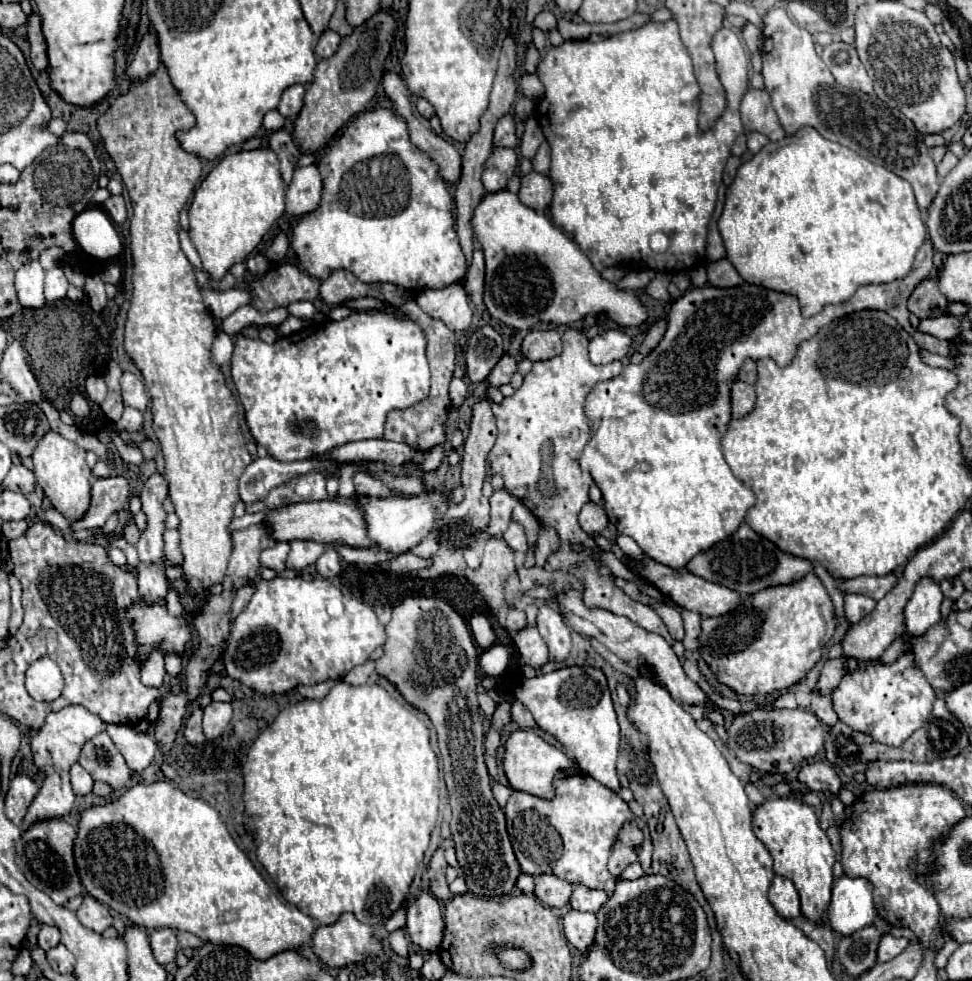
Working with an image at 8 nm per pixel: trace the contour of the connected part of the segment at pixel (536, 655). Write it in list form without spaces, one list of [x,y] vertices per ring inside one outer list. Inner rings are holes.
[[[525,628],[521,632],[517,632],[513,636],[513,642],[521,654],[521,662],[533,666],[535,670],[539,670],[543,664],[547,664],[549,660],[549,652],[547,646],[541,638],[541,634],[537,632],[537,628]]]

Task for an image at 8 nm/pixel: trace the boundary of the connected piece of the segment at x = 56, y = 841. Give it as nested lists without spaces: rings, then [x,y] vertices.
[[[53,818],[31,826],[27,832],[21,834],[19,844],[15,846],[17,850],[15,862],[25,874],[25,878],[61,906],[65,906],[67,900],[83,892],[83,884],[79,882],[79,872],[75,870],[73,844],[75,844],[75,828],[69,826],[63,818]]]

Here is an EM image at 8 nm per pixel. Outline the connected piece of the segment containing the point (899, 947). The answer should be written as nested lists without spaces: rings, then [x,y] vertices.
[[[885,934],[879,942],[879,950],[877,950],[877,962],[887,962],[893,956],[901,954],[907,948],[909,940],[907,938],[895,938],[891,934]]]

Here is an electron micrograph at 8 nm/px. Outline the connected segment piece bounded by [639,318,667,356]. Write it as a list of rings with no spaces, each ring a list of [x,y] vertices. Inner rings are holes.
[[[661,318],[661,320],[657,320],[657,322],[647,330],[647,336],[645,336],[645,340],[641,342],[641,346],[639,346],[639,352],[641,352],[643,356],[647,356],[647,354],[661,342],[661,338],[663,338],[663,334],[665,334],[665,328],[667,328],[667,320]]]

